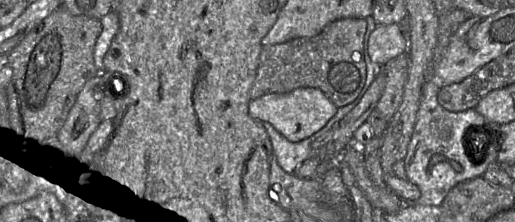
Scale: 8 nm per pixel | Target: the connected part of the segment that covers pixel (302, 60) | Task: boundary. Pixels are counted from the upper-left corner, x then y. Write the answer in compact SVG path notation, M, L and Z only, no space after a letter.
M343 18L331 22L314 37L263 45L257 74L249 93L251 101L270 93L290 93L299 88L316 88L337 108L350 104L361 93L366 81L366 30L367 21L364 18Z

